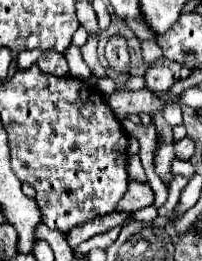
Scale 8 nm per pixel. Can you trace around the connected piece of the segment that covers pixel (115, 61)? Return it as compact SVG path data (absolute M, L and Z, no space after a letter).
M112 36L106 44L106 60L112 70L128 74L130 70L130 56L128 56L128 46L122 36Z

